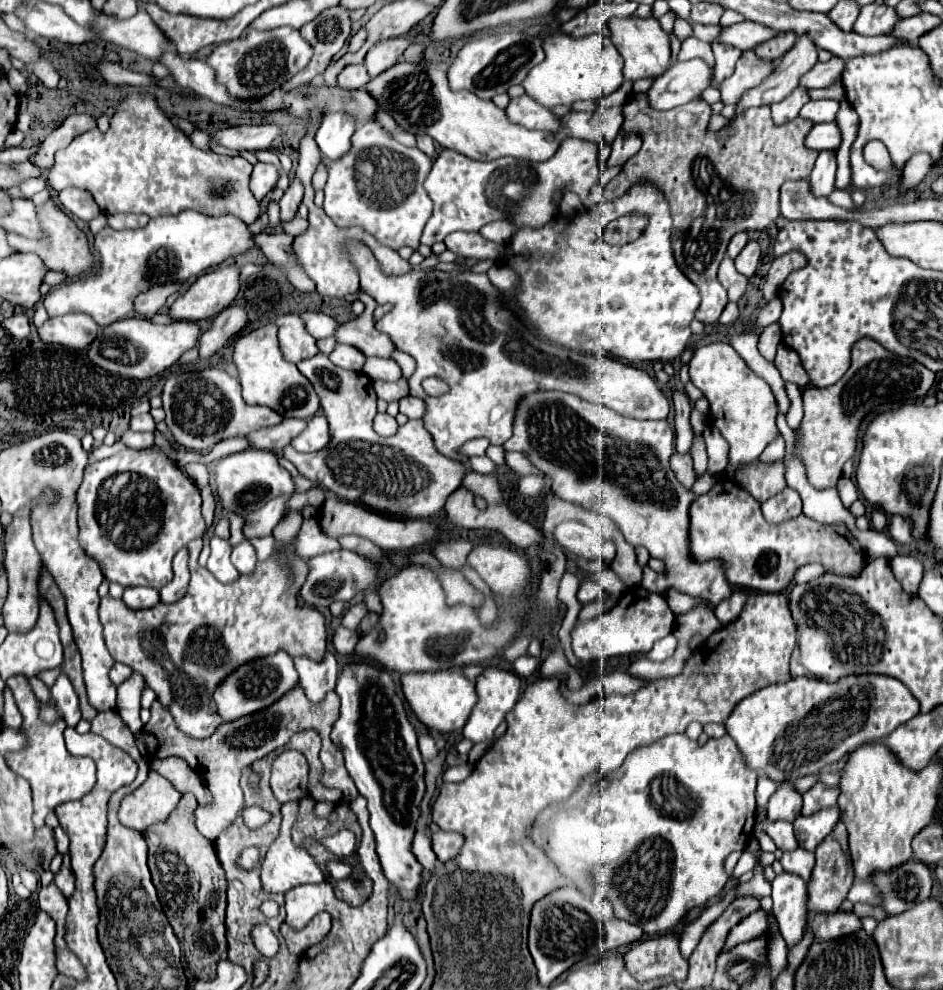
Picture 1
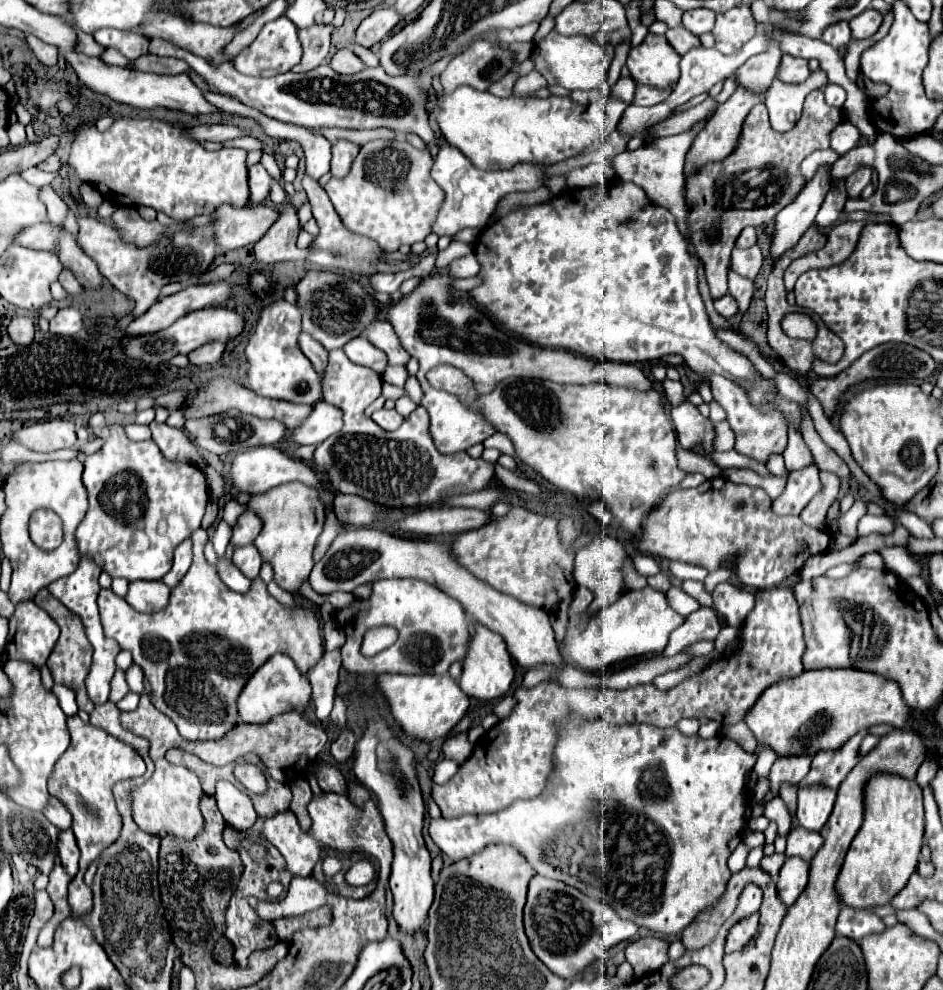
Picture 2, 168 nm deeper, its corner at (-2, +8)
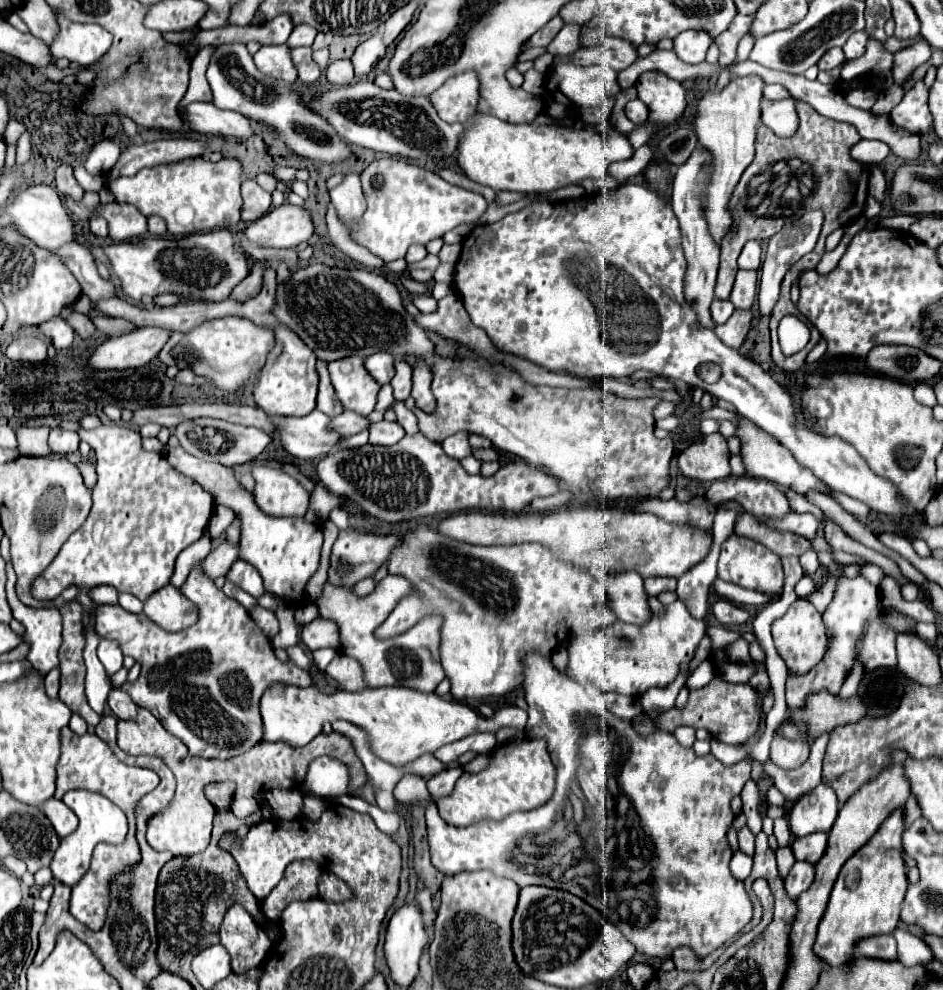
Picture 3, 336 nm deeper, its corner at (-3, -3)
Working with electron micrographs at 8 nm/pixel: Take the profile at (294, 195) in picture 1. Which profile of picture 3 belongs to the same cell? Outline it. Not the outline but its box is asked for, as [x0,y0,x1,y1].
[230,263,262,303]

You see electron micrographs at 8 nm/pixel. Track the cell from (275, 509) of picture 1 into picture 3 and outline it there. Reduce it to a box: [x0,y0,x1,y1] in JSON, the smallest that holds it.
[202,543,238,579]

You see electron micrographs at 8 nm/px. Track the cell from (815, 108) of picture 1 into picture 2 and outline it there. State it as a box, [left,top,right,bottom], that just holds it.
[823,84,845,108]

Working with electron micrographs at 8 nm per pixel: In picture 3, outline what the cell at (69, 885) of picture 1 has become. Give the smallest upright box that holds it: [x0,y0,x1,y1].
[50,789,128,885]

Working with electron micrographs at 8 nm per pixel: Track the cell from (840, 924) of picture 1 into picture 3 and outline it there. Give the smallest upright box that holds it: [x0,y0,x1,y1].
[858,935,898,961]

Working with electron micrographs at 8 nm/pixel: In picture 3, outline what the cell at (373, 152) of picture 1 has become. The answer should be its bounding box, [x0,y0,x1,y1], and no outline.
[352,157,486,263]

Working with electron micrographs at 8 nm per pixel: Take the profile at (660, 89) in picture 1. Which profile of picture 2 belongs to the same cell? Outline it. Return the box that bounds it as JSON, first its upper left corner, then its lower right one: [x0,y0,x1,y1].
[633,82,677,106]

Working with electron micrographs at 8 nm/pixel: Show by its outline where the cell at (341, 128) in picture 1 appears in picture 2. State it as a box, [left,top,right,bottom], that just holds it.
[331,140,359,176]

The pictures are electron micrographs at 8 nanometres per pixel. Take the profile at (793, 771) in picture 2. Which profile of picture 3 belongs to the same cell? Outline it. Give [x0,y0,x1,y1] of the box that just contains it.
[770,733,810,769]

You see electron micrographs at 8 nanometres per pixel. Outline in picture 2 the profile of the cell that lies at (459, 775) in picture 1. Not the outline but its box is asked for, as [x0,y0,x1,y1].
[433,758,459,784]

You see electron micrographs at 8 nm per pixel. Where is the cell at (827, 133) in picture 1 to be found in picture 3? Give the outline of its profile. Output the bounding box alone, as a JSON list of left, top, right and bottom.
[850,139,890,165]

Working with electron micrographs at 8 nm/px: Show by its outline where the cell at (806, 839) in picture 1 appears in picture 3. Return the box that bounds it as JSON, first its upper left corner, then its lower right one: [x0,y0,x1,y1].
[788,783,838,837]

